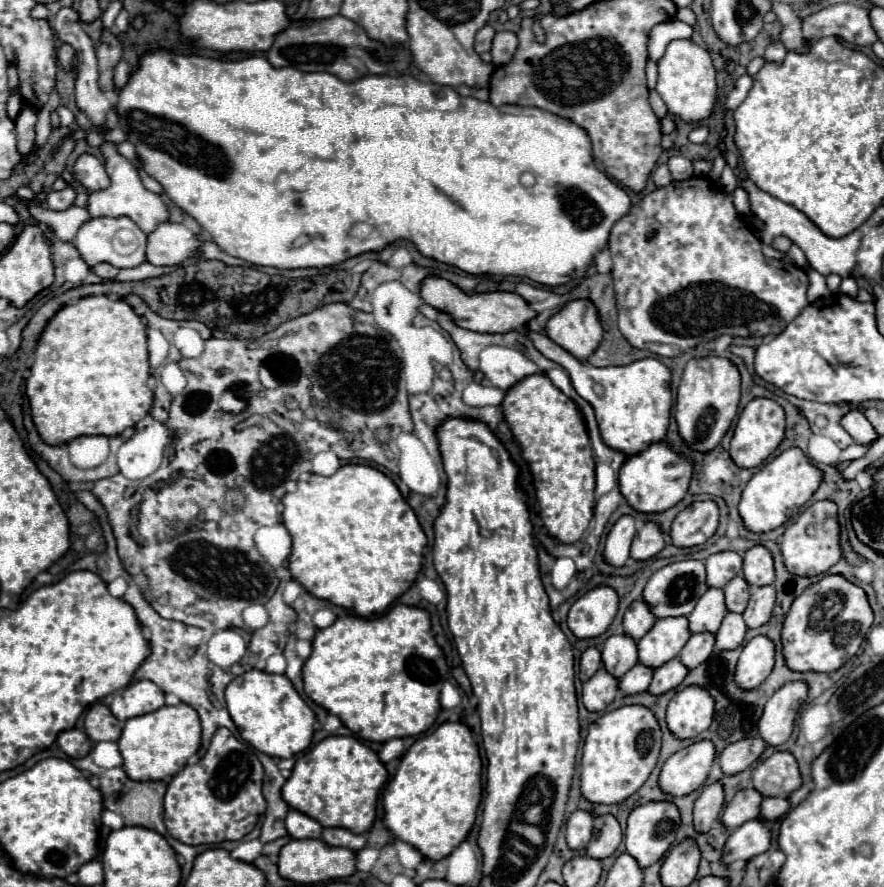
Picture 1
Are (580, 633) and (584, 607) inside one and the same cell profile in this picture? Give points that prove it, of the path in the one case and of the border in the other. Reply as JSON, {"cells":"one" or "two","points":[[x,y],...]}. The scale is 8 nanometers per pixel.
{"cells":"one","points":[[596,629],[600,619]]}

